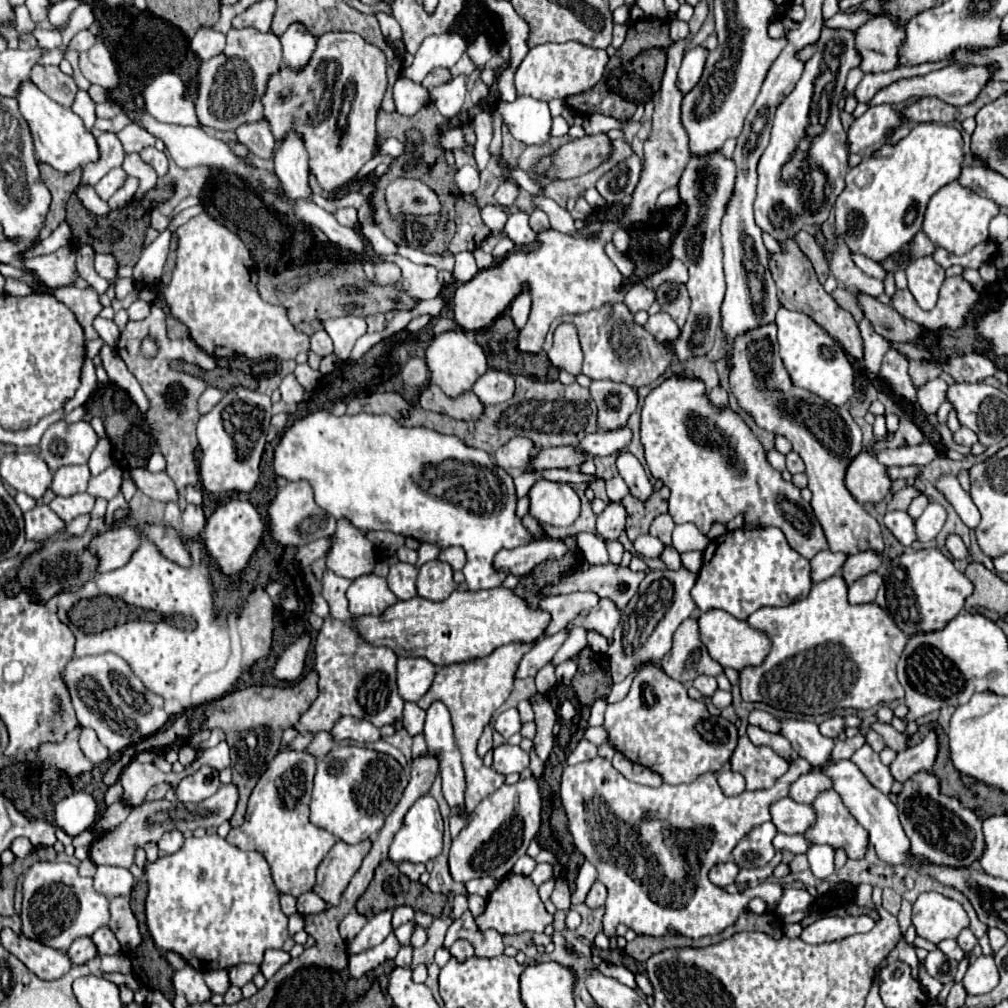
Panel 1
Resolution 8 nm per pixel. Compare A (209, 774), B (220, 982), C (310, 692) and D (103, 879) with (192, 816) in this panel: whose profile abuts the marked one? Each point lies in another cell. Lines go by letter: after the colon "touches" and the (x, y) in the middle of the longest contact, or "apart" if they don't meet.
A: touches (202, 800)
B: apart
C: touches (237, 801)
D: touches (114, 865)

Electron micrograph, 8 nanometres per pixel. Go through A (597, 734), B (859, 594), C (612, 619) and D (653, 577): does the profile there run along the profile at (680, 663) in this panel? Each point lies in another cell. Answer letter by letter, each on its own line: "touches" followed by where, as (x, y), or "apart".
A: apart
B: apart
C: apart
D: touches (673, 635)

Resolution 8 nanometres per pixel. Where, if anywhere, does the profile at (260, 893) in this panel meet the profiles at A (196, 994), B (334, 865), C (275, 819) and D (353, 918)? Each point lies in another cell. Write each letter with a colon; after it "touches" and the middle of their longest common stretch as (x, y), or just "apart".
A: touches (194, 968)
B: apart
C: touches (262, 855)
D: apart

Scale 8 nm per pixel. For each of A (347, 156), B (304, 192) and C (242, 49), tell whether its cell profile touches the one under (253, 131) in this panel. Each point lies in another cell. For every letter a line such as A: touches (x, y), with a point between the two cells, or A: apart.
A: touches (271, 131)
B: touches (273, 153)
C: touches (249, 123)

